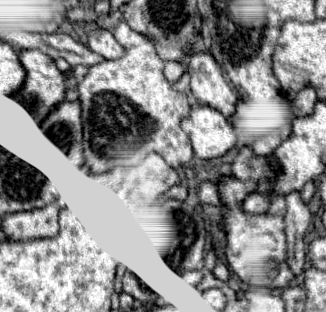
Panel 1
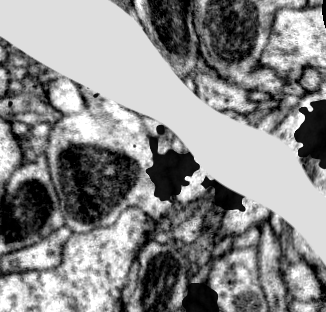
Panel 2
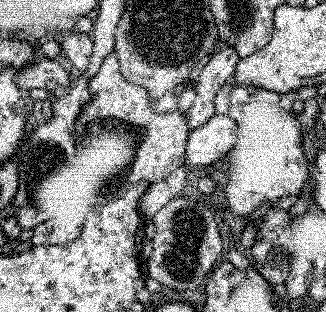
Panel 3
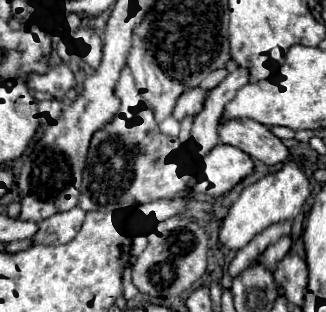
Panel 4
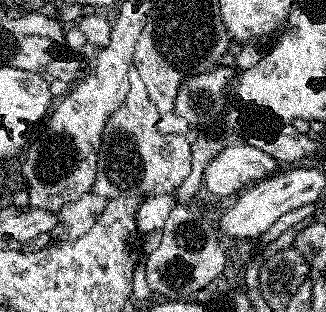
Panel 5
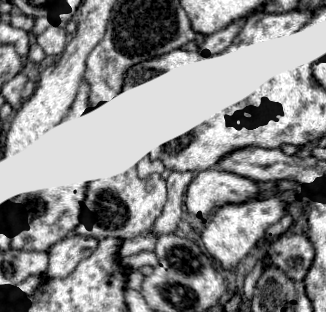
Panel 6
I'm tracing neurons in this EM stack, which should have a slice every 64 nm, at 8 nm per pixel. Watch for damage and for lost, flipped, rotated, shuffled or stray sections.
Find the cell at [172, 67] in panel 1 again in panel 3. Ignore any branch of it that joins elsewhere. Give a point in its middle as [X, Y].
[167, 104]

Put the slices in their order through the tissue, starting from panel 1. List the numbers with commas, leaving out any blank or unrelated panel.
1, 2, 3, 4, 5, 6

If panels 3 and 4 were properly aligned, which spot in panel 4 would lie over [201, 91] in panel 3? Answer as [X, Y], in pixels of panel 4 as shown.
[200, 113]

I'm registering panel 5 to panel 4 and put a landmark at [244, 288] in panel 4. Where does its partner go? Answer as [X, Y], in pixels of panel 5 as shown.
[270, 268]

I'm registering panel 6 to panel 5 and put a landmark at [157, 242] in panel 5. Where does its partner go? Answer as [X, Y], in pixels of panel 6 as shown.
[152, 267]

